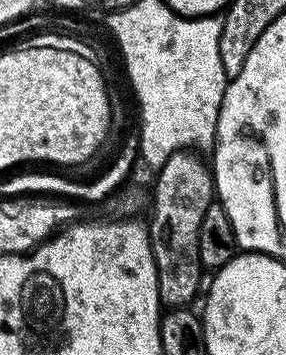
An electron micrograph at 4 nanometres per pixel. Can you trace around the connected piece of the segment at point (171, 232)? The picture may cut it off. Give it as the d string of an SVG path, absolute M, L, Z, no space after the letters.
M192 149L166 157L155 175L156 184L152 191L150 187L150 234L158 273L158 293L165 308L184 309L202 291L198 232L202 230L202 217L206 217L206 209L210 209L216 199L216 181L212 177L209 160Z

